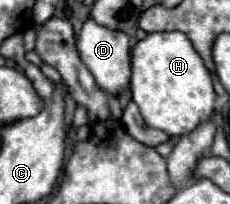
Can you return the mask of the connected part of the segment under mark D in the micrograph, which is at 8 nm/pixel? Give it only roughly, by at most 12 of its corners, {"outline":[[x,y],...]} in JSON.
{"outline":[[88,19],[78,53],[96,83],[120,95],[130,83],[128,35]]}

